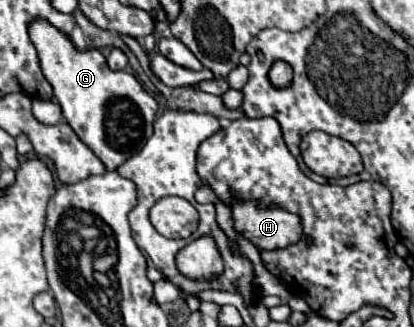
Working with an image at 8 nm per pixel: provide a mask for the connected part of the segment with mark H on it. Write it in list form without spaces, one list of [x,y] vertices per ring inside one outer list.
[[[260,199],[234,201],[234,203],[230,203],[230,211],[232,211],[232,221],[234,221],[236,237],[250,241],[258,251],[286,249],[286,247],[298,243],[304,237],[300,215],[290,213],[290,211],[286,211],[282,207],[272,207],[272,205],[264,207]]]

